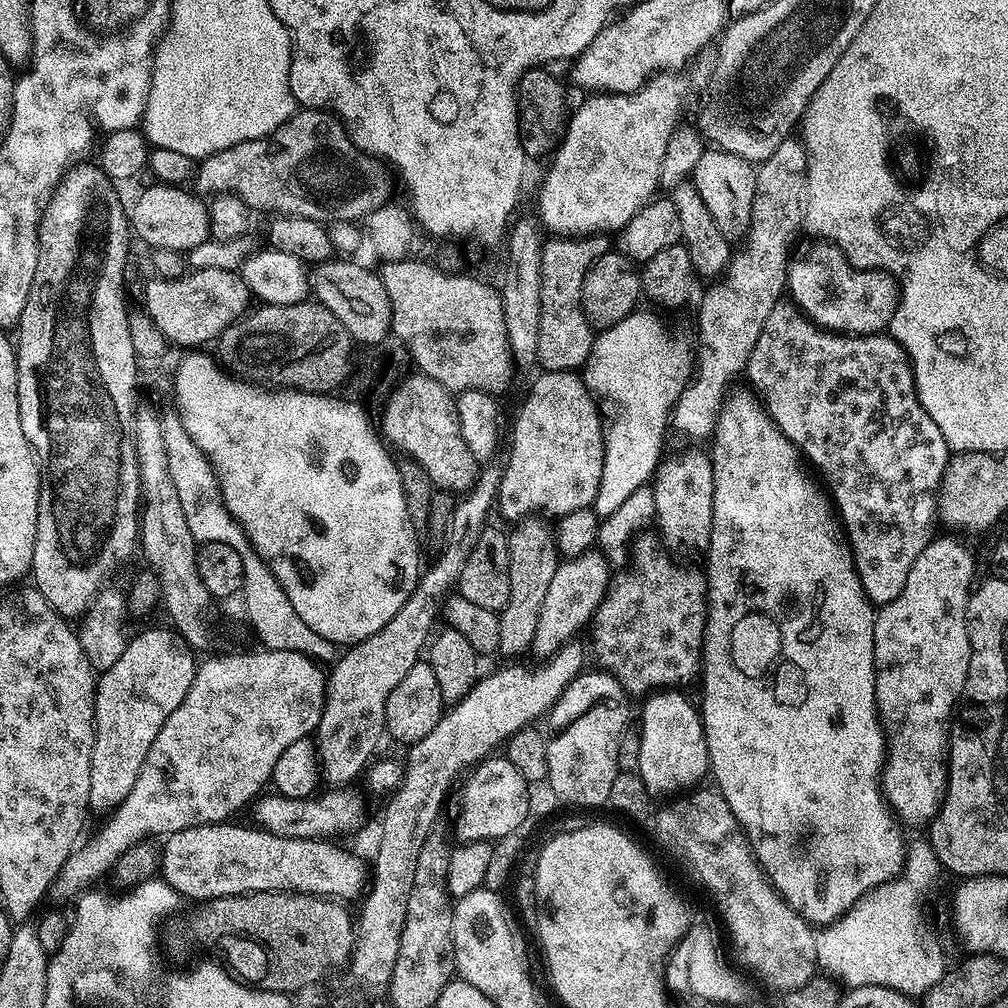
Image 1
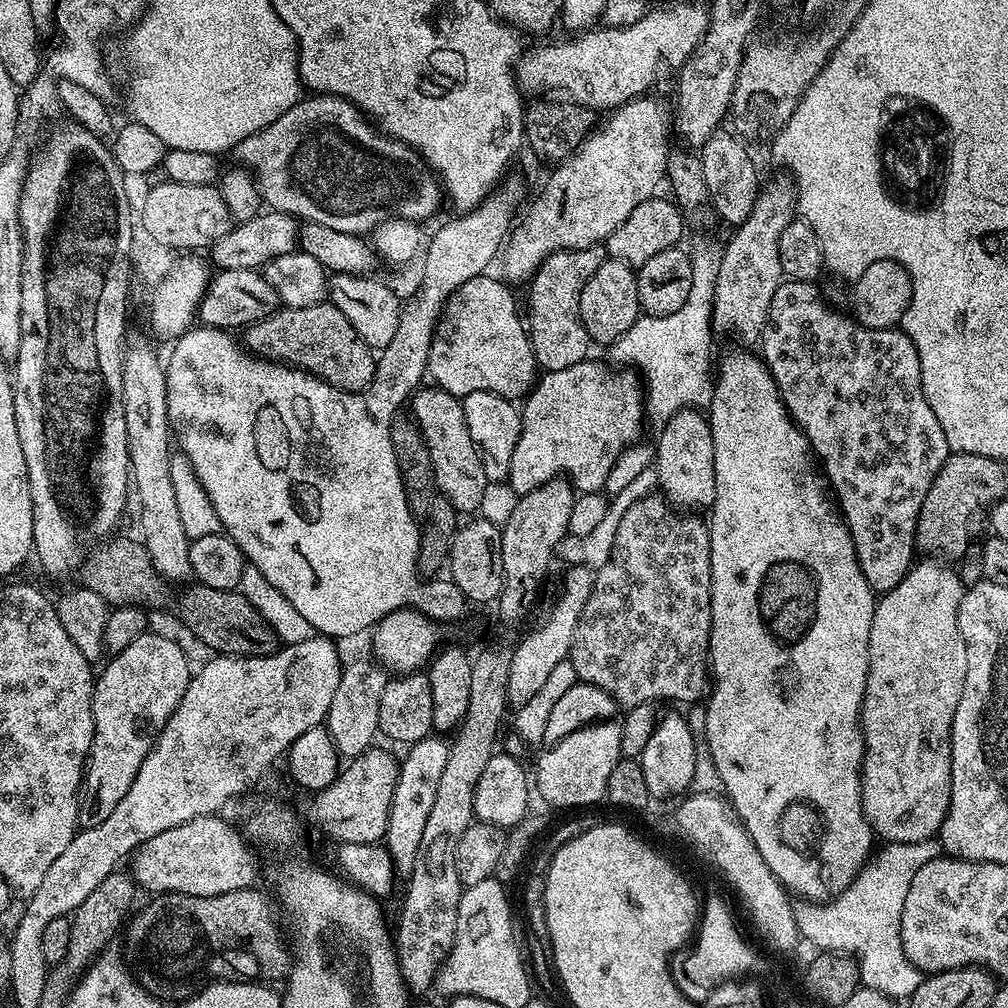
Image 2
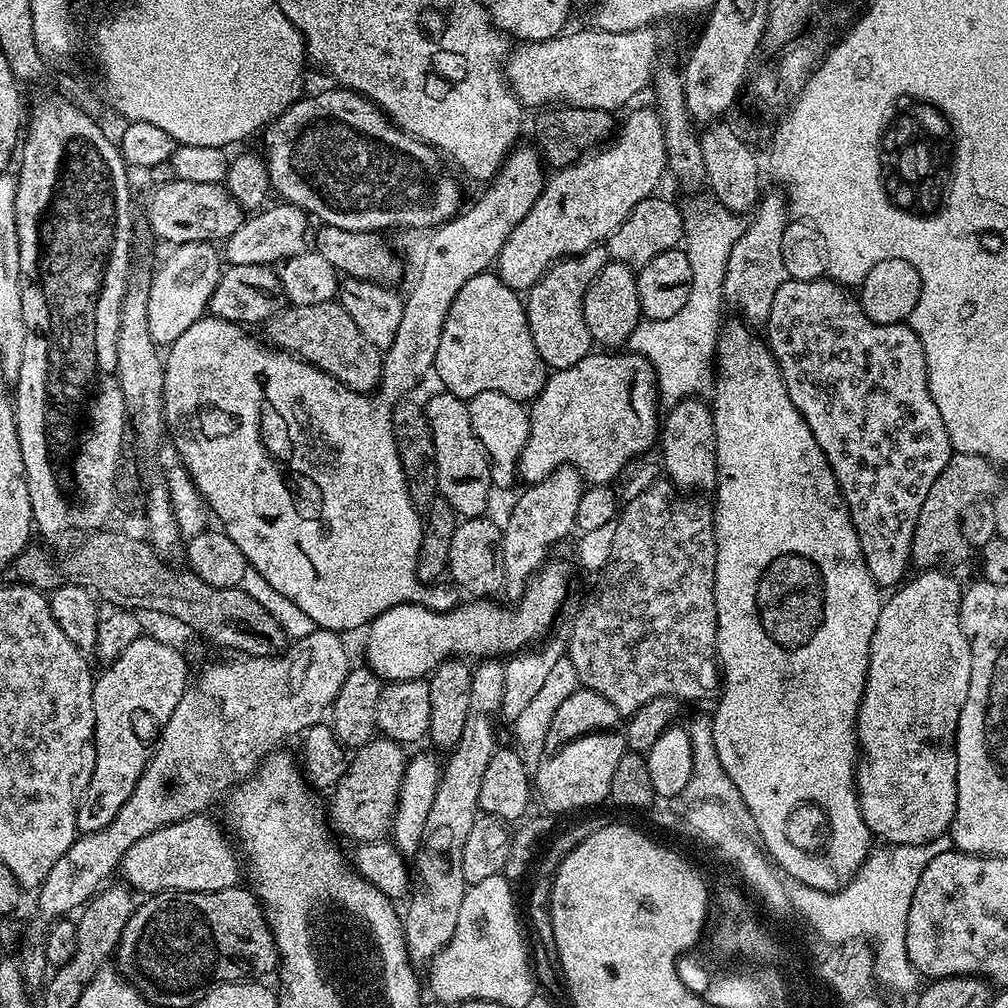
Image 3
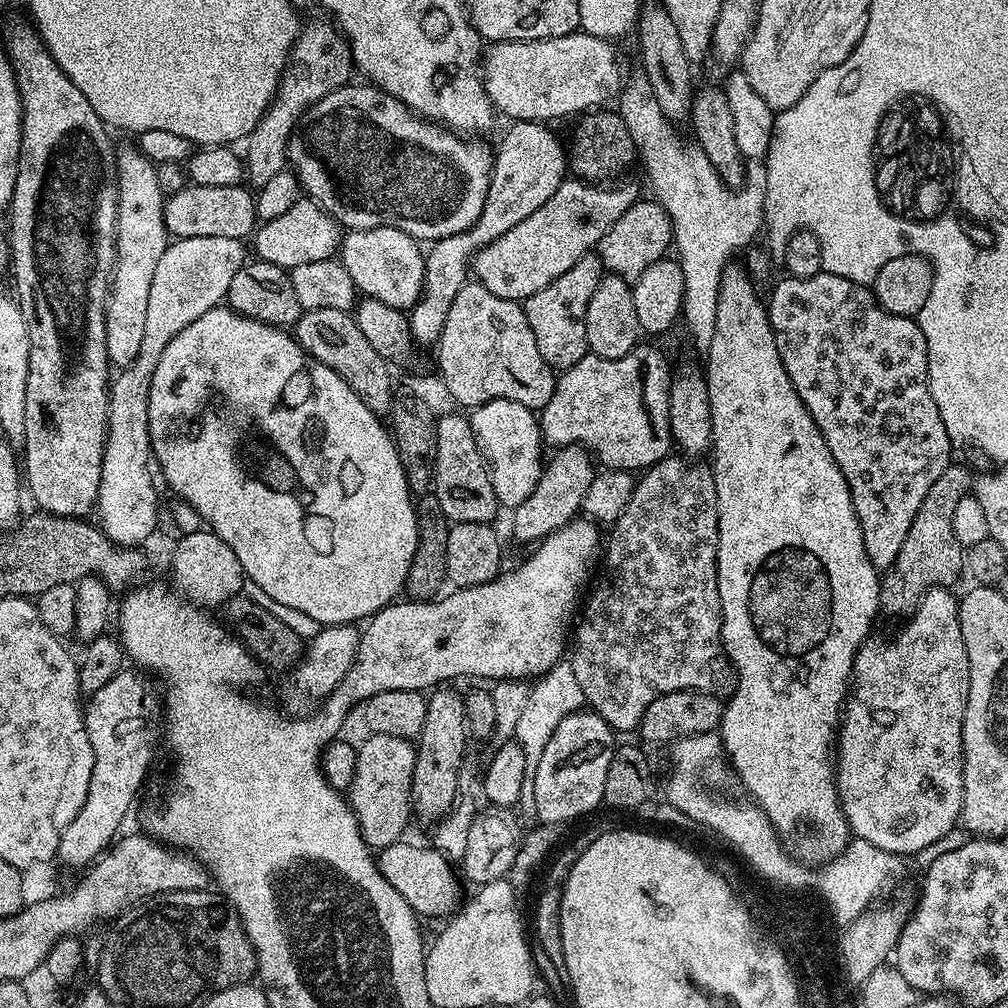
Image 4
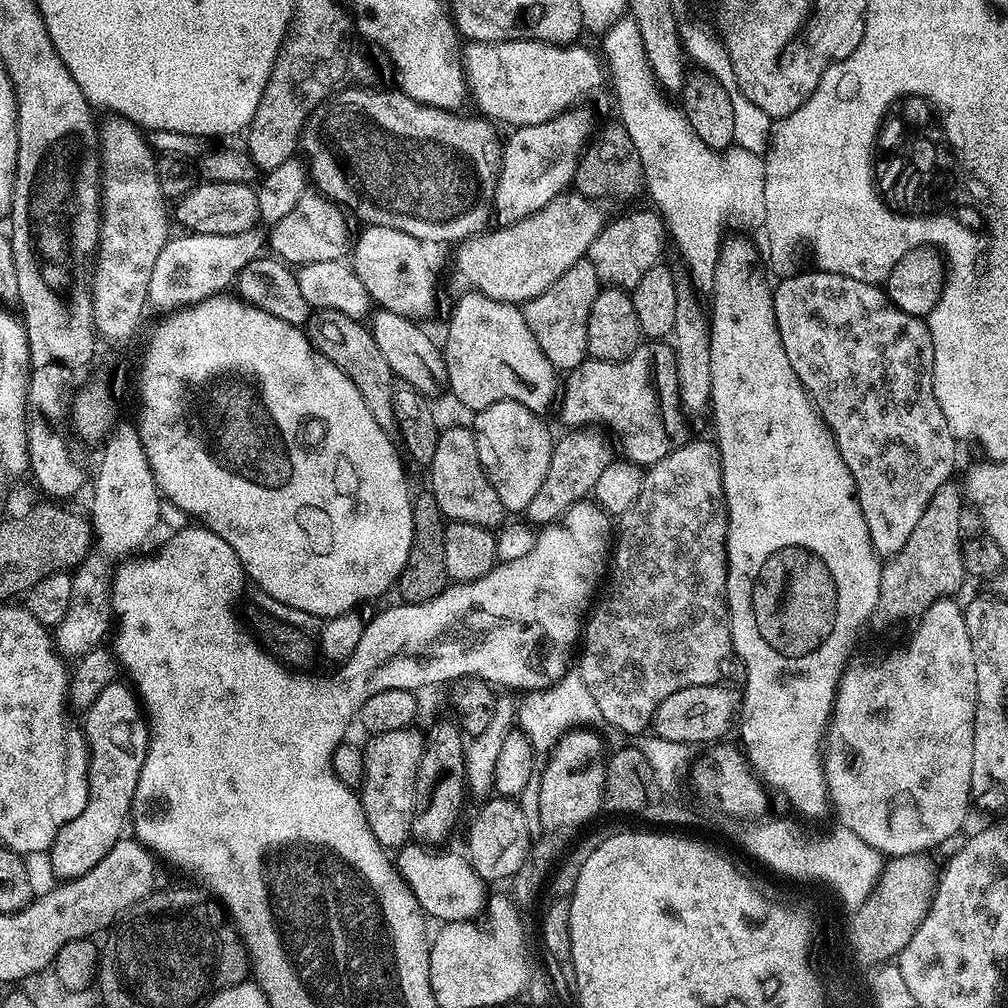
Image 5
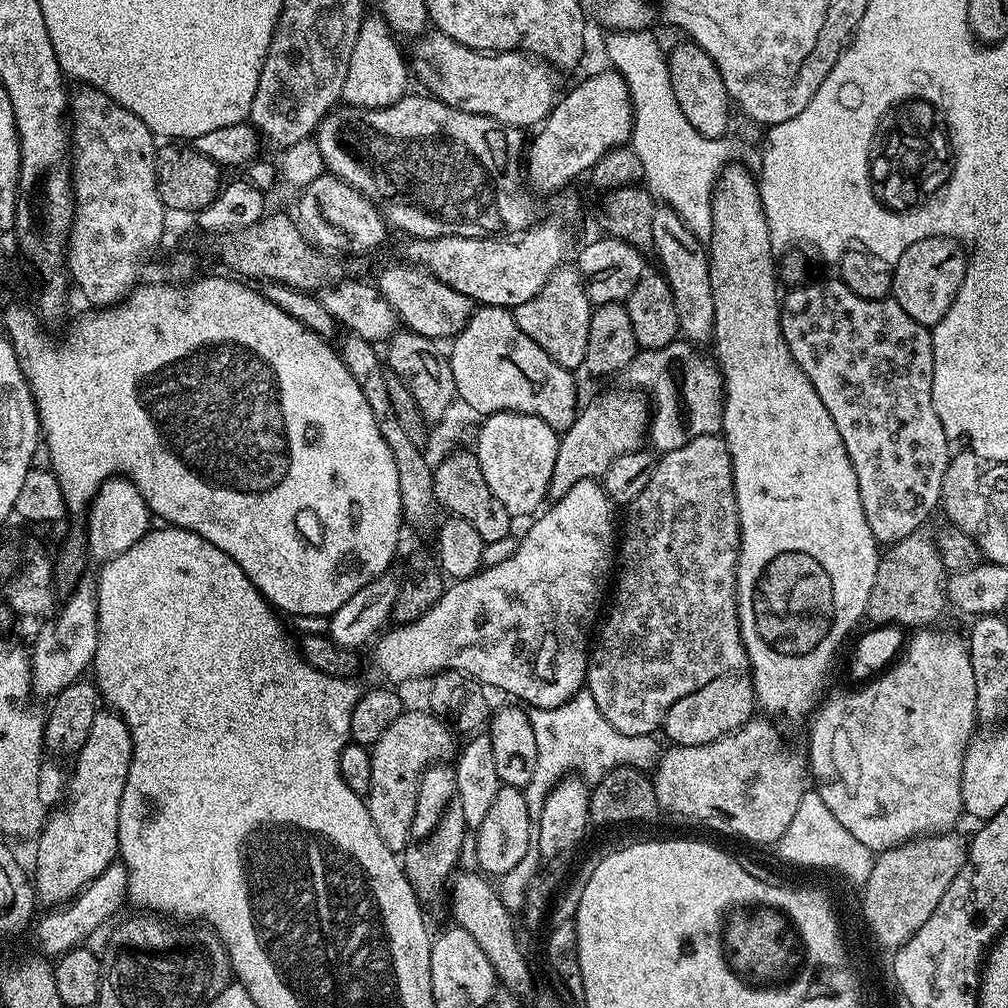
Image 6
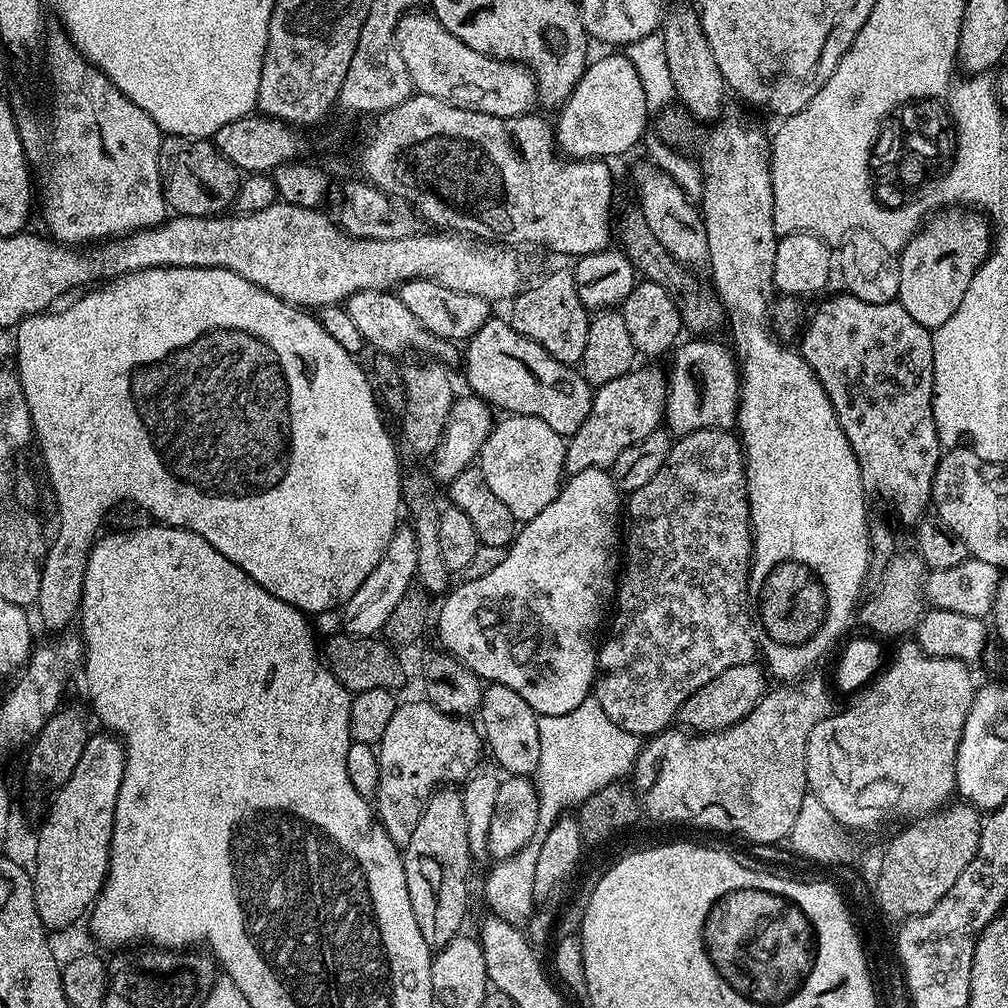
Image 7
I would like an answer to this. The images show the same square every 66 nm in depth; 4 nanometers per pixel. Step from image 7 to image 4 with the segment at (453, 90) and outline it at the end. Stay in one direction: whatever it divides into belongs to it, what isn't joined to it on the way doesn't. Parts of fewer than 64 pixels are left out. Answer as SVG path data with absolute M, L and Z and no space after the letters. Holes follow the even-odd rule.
M577 30L569 36L559 36L553 40L506 40L491 45L492 53L482 60L482 83L493 109L508 120L550 122L559 116L587 113L597 106L604 106L608 99L621 91L620 64L616 52L607 39L590 36Z

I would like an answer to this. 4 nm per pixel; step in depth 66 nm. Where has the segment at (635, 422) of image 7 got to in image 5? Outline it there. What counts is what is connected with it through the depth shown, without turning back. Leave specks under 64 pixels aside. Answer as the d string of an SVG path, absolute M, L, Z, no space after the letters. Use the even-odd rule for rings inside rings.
M580 426L575 430L568 430L561 440L559 437L553 443L550 466L546 469L546 482L542 482L538 494L534 494L534 499L530 501L530 506L526 510L526 516L529 516L527 519L533 525L547 526L559 521L560 517L570 510L570 506L591 493L592 487L598 482L598 477L602 475L602 470L610 466L614 452L604 448L603 438L592 436L591 431L591 427Z

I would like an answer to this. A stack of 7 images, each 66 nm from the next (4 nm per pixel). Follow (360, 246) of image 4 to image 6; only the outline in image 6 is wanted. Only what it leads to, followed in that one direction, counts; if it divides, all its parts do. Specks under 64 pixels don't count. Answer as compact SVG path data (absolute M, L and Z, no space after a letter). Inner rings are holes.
M403 263L388 264L380 272L378 287L386 302L390 302L399 323L407 331L422 334L427 340L451 341L472 317L474 301L466 294L458 294L458 290L446 286L446 282L442 282L419 264Z

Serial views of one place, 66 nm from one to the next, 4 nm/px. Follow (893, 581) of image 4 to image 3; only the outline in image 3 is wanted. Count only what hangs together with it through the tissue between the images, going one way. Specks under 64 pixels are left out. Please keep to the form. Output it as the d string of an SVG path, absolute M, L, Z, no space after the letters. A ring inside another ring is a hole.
M969 452L953 453L938 478L934 480L926 499L919 510L911 540L911 563L920 570L939 567L949 555L964 558L969 555L970 544L963 540L958 548L958 514L966 514L971 504L995 497L1002 487L1001 469L991 460Z

